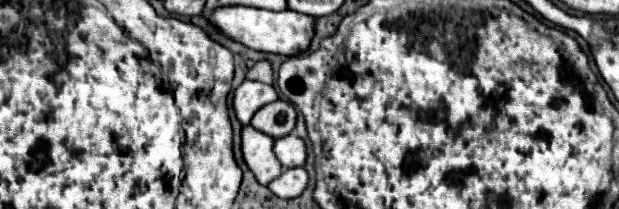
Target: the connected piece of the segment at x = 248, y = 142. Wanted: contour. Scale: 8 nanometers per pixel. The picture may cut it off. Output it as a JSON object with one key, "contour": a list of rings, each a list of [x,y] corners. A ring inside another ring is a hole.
{"contour":[[[250,124],[242,128],[244,160],[248,168],[254,172],[256,180],[264,186],[268,186],[284,170],[272,150],[272,144],[274,144],[274,138],[264,136],[262,132],[254,130]]]}

